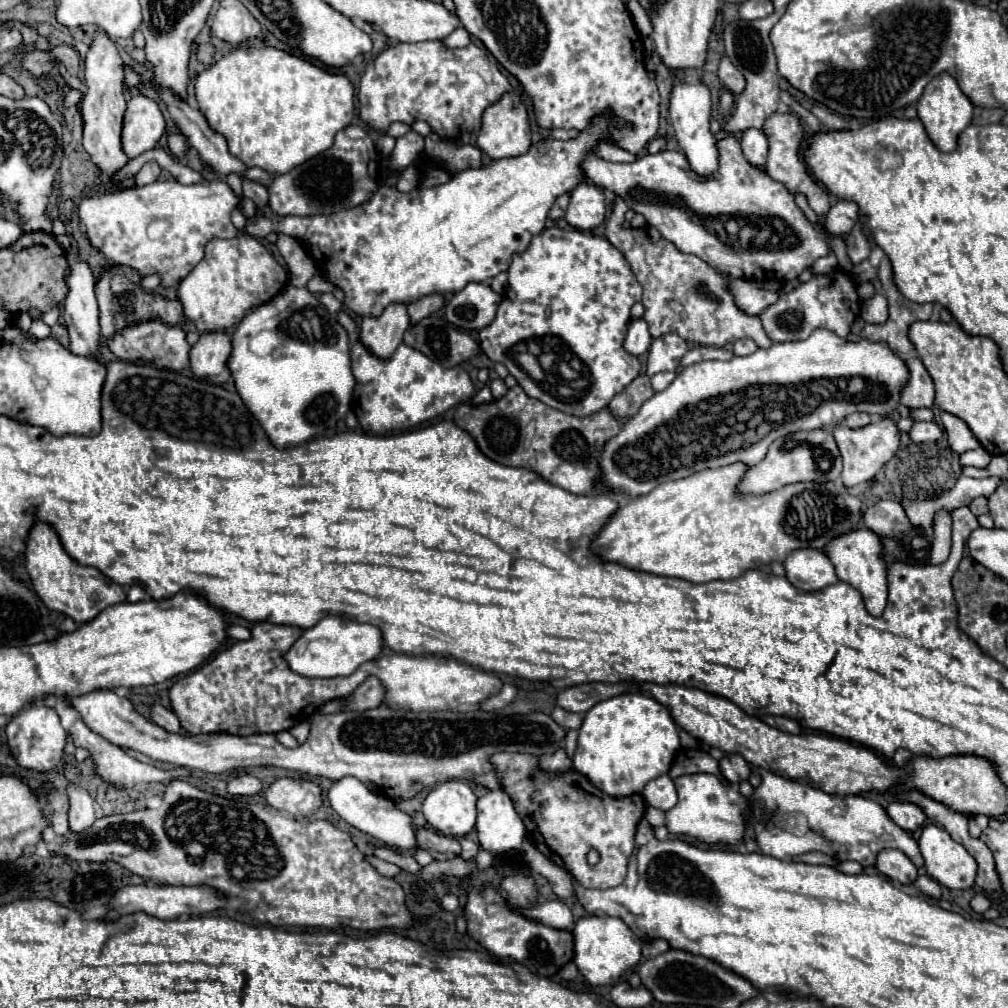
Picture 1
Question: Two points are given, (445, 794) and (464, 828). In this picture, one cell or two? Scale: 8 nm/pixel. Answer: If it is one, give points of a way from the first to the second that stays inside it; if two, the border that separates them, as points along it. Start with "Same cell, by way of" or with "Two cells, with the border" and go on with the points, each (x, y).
Same cell, by way of (459, 810)

